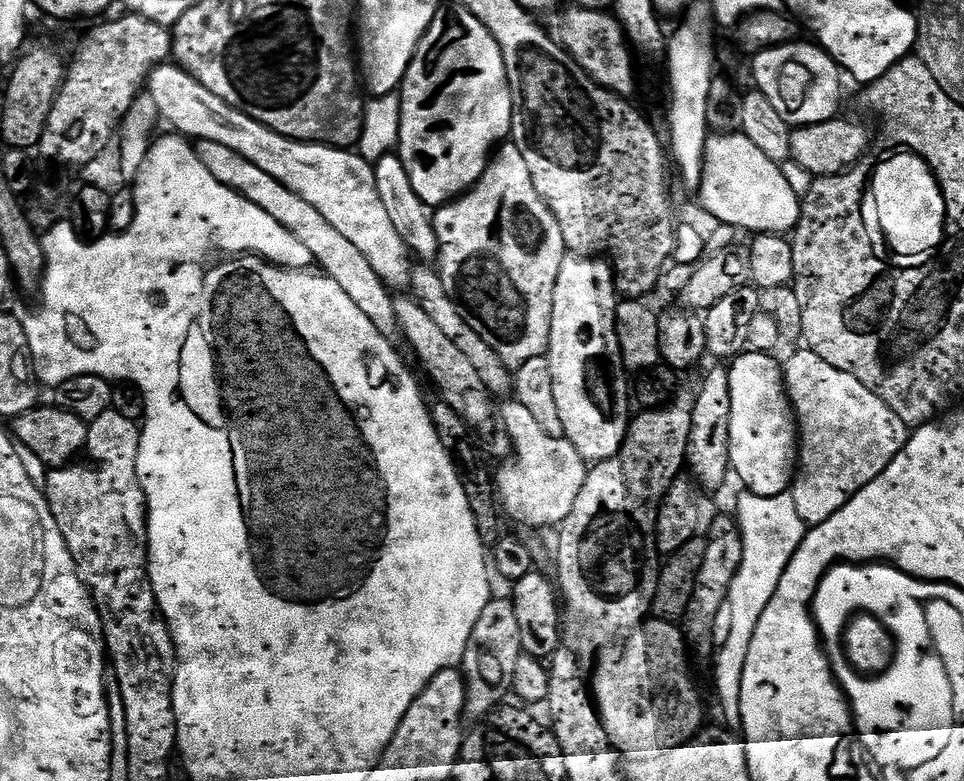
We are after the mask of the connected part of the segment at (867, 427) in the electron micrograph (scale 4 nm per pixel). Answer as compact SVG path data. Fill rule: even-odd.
M810 350L803 351L794 353L782 364L784 389L796 414L798 467L806 470L808 476L868 476L868 460L884 460L884 418L891 410L876 395L868 394L868 388L854 374L830 366L830 362Z

